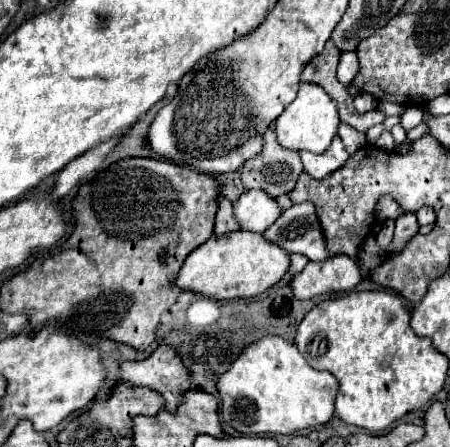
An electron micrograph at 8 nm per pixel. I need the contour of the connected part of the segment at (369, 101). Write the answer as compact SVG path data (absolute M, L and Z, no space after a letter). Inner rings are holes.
M358 93L356 97L354 97L354 107L362 113L362 111L370 111L370 109L374 109L378 105L378 101L374 101L374 97L372 95L364 95L364 93Z

